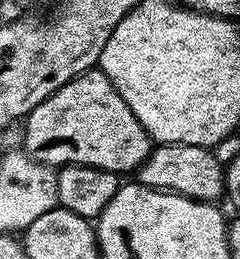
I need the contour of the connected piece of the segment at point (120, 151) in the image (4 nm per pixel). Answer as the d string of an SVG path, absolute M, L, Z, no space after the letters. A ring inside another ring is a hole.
M100 69L86 71L83 75L76 76L68 85L64 85L52 97L48 97L24 120L26 132L22 135L21 146L26 154L31 155L36 161L52 168L71 167L84 165L96 169L108 169L115 173L122 171L137 172L138 166L149 157L152 150L150 134L136 121L136 113L128 109L124 97L116 93L112 81L108 81L106 74Z

